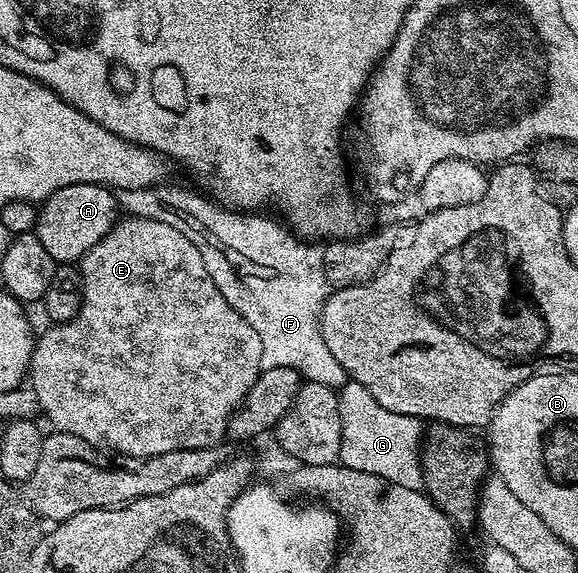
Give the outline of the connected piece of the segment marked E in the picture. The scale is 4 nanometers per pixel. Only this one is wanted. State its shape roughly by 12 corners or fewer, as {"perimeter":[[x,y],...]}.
{"perimeter":[[127,216],[39,332],[52,429],[214,448],[261,338],[197,246]]}

